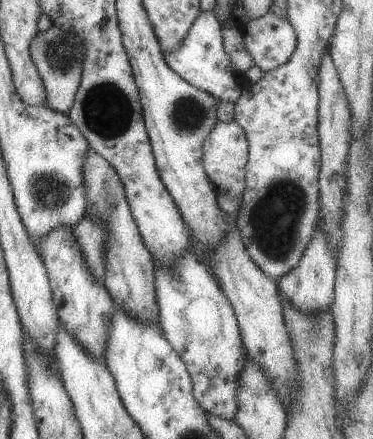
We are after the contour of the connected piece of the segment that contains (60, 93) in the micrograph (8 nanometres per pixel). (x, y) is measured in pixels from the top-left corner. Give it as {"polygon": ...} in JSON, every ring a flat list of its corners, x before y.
{"polygon":[[50,26,44,32,34,34,29,45,29,56,42,80,46,101,51,110,66,114,71,108,72,102,80,83,82,60,84,60,84,44,78,36,72,32,61,33,60,28]]}

